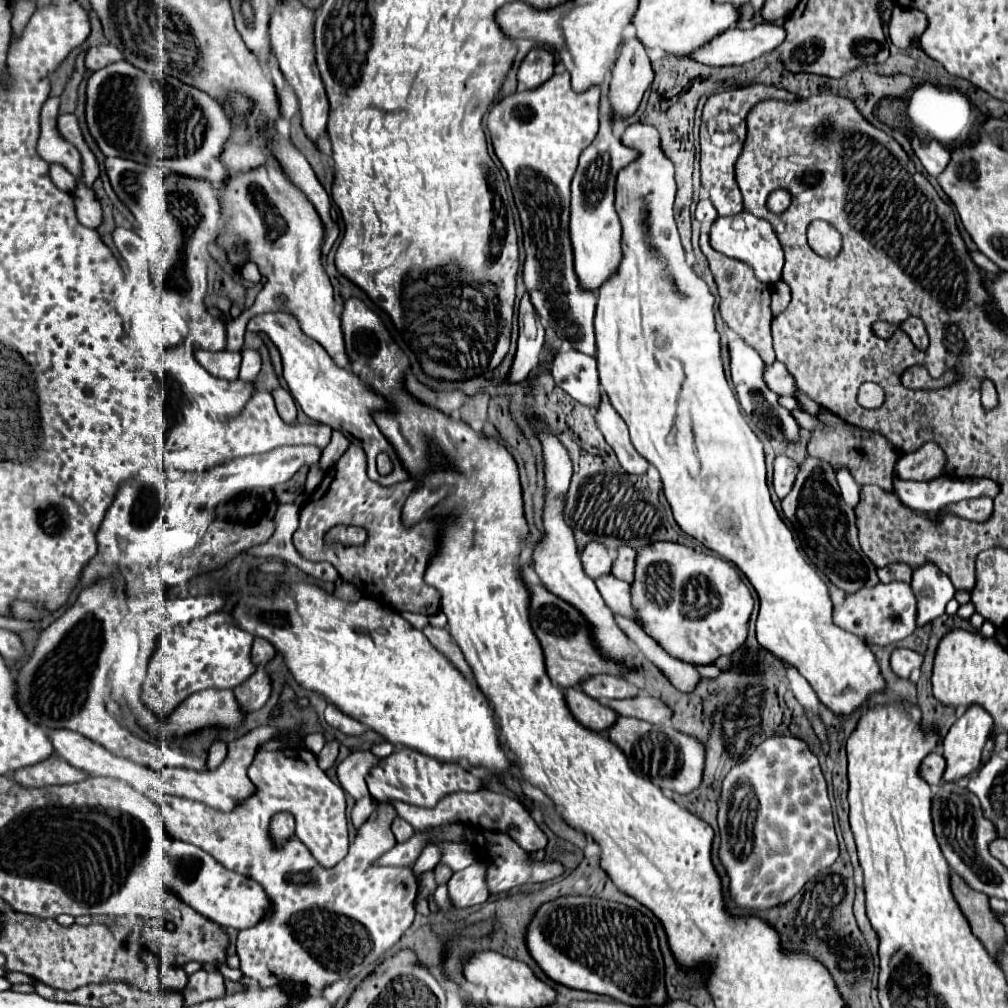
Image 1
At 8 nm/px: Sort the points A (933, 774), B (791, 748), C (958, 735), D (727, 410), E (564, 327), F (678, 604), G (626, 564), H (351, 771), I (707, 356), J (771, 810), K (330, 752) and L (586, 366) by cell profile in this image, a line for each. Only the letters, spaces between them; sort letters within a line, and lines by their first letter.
A
B J
C
D I
E
F
G
H
K
L

